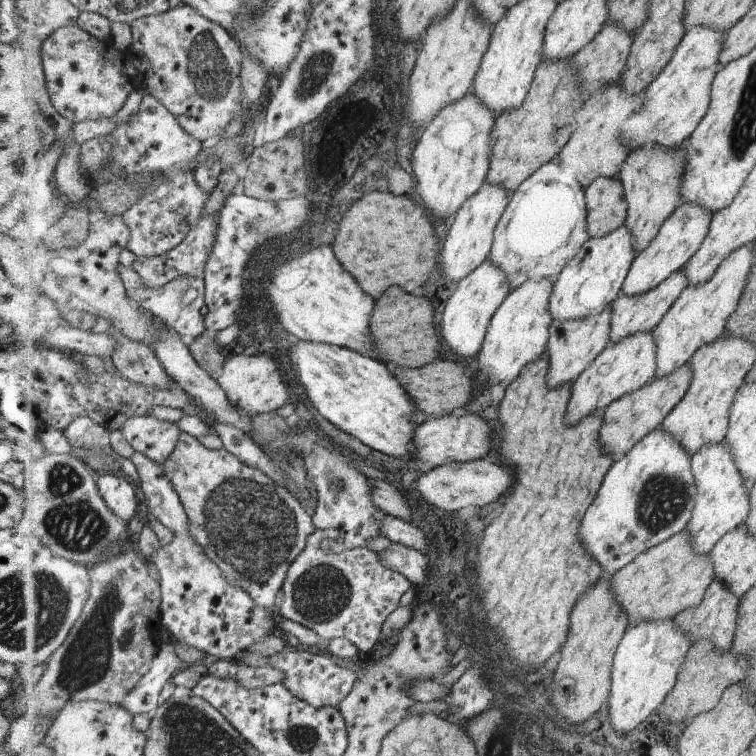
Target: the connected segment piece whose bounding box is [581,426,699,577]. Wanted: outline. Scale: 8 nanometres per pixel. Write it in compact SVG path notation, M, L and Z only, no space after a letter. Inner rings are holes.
M661 426L657 431L643 438L622 460L615 462L581 525L581 542L585 550L589 550L589 554L593 554L597 562L601 562L606 575L612 577L640 554L679 534L692 521L693 510L696 509L697 504L697 492L699 492L692 472L693 456L668 434Z

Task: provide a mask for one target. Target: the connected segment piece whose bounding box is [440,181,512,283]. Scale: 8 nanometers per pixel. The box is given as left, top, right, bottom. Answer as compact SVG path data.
M486 181L481 190L461 206L453 217L454 223L440 255L440 269L447 280L458 283L490 258L497 225L508 209L511 197L505 186L493 186Z

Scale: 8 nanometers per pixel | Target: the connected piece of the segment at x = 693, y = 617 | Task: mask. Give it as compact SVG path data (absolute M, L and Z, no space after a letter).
M717 579L709 586L708 593L705 594L705 600L699 606L680 612L674 620L681 630L685 630L687 638L691 638L693 643L701 640L701 638L711 638L713 644L717 646L717 651L727 652L735 642L740 610L741 599L737 598L737 594L733 594L733 591L725 582Z

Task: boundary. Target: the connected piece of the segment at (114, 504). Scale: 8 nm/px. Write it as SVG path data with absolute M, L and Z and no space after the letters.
M105 474L101 475L97 482L105 502L121 520L129 522L137 516L140 502L137 498L137 490L129 482L129 478L117 474Z

